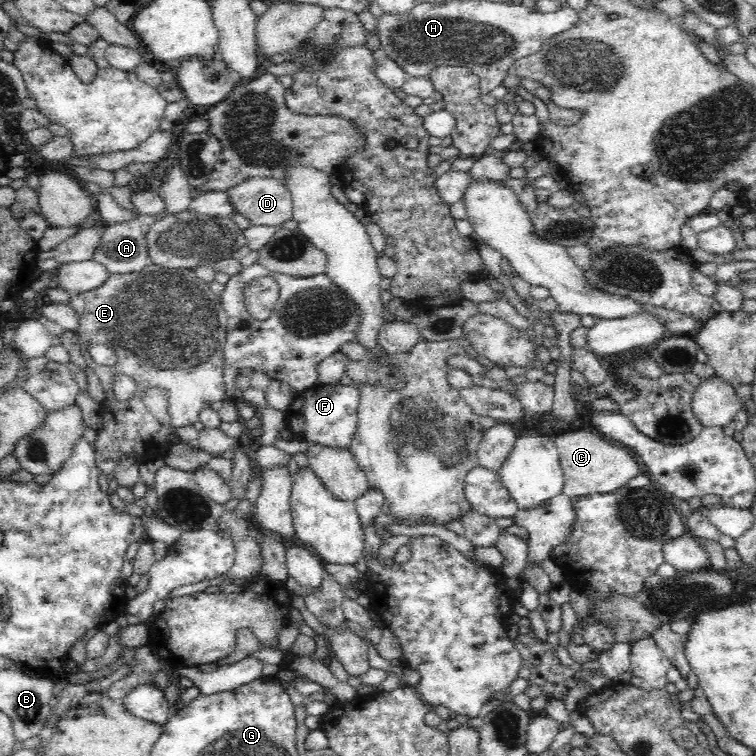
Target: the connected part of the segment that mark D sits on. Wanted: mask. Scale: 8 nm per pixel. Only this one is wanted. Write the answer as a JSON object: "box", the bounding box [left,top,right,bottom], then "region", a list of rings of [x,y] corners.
{"box":[224,176,293,229],"region":[[[252,176],[224,190],[229,204],[250,221],[251,226],[268,226],[280,229],[287,220],[293,219],[291,193],[281,179],[272,176]]]}

